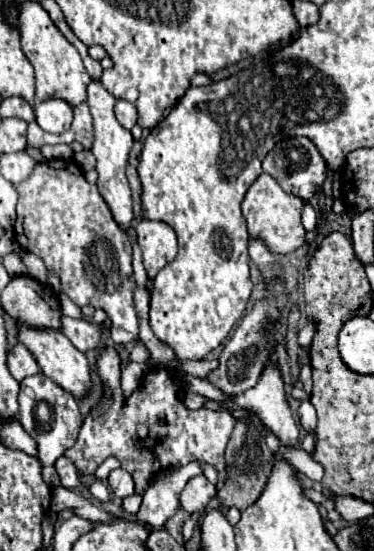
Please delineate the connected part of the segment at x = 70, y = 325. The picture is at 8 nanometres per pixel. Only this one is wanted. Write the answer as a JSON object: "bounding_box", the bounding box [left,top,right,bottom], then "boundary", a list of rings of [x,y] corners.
{"bounding_box":[61,318,99,352],"boundary":[[[61,318],[61,332],[73,342],[75,348],[81,352],[99,348],[99,326],[97,324],[85,324],[85,320],[75,320],[75,318]]]}

